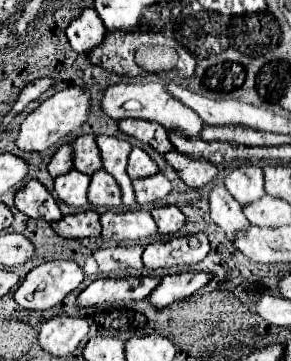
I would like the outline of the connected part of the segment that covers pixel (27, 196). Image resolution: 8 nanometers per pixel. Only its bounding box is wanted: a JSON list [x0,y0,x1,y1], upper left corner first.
[16,180,62,222]

